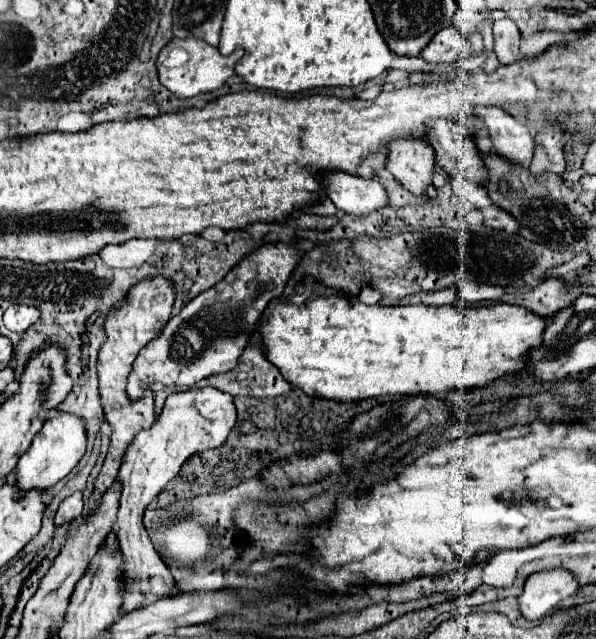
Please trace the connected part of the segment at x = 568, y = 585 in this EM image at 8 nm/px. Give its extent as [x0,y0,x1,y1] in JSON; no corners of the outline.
[518,568,578,622]

